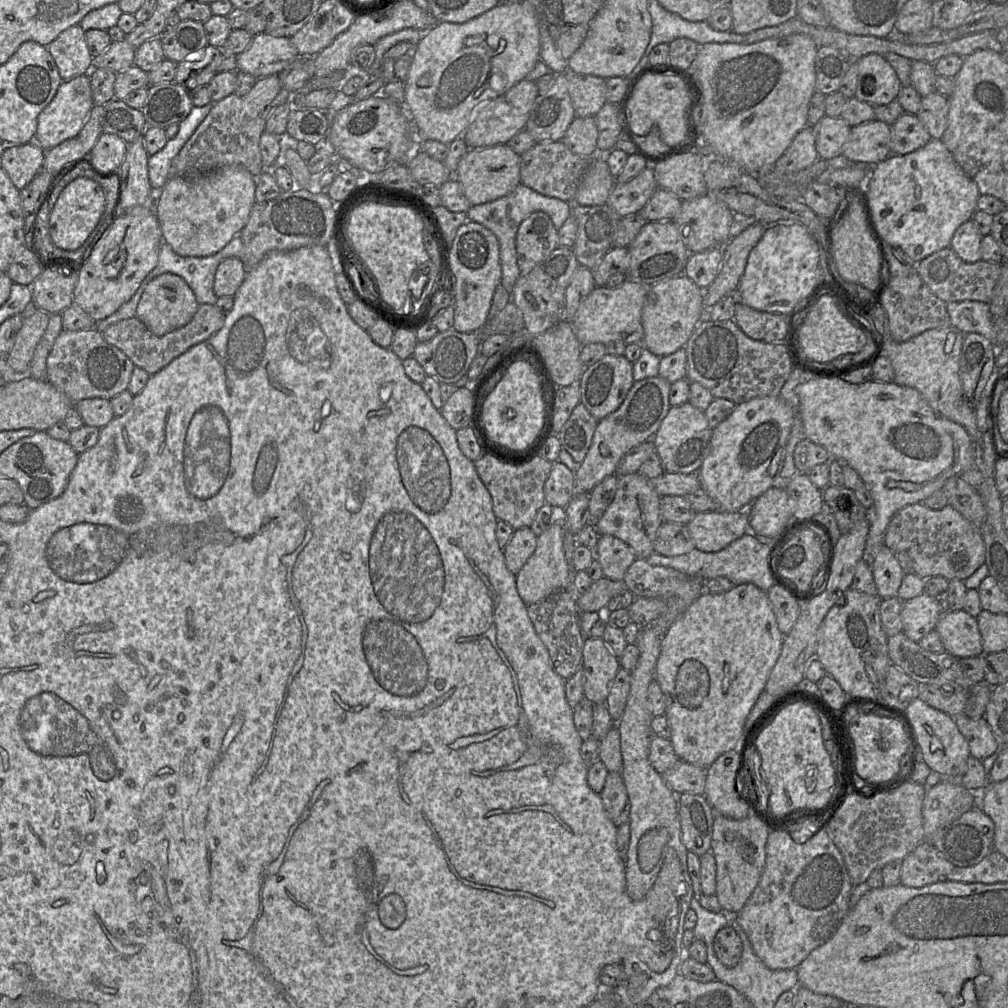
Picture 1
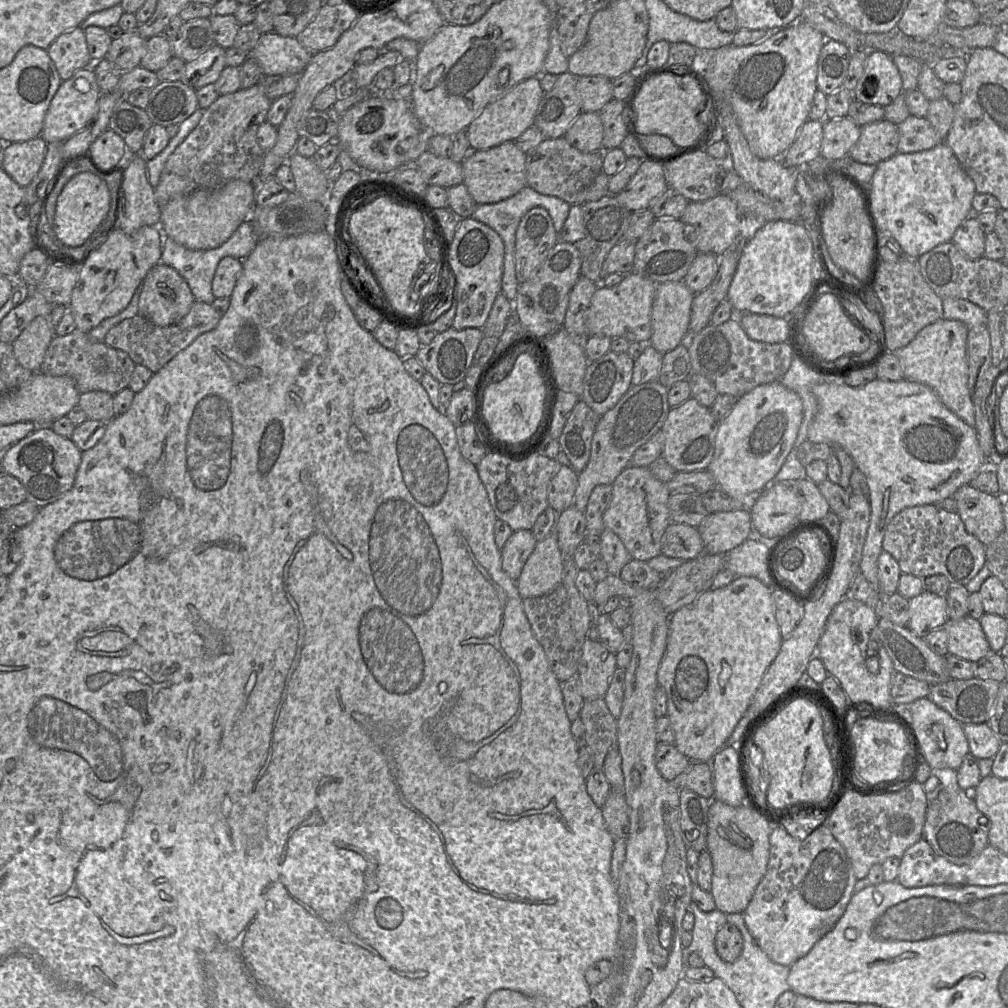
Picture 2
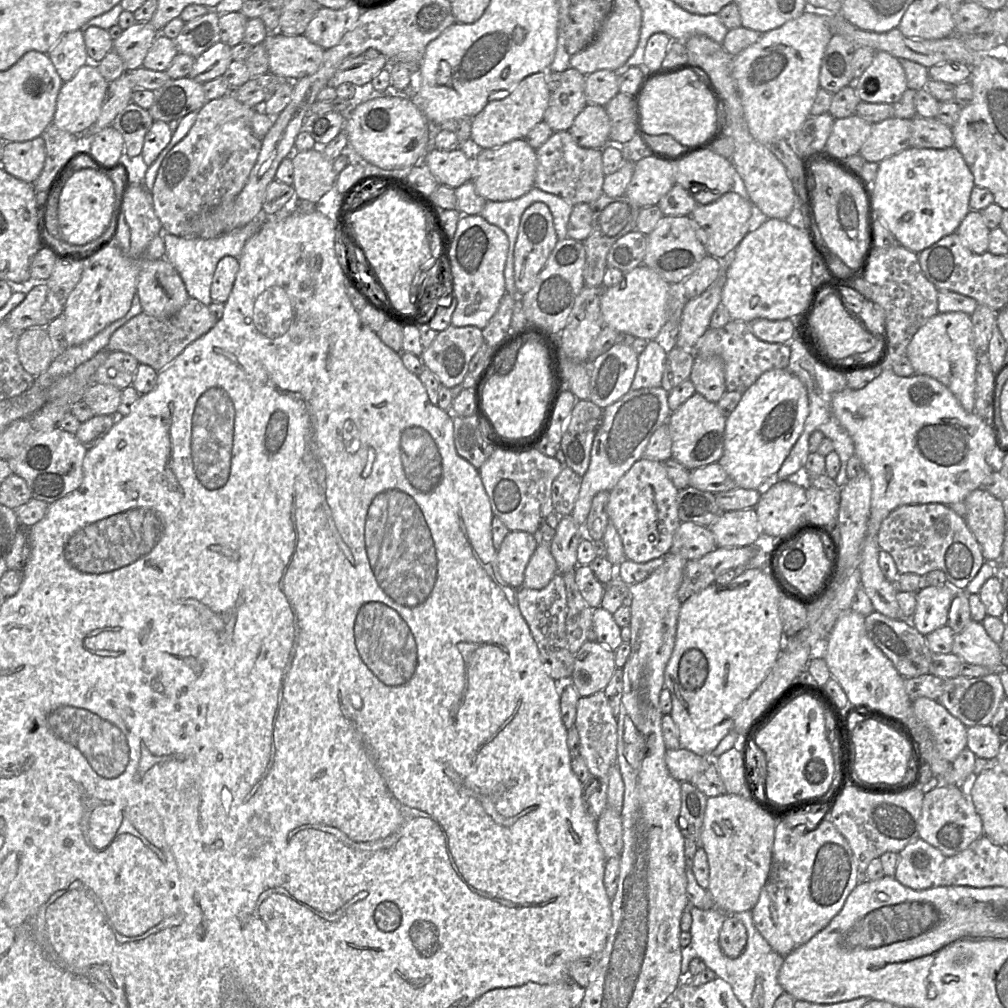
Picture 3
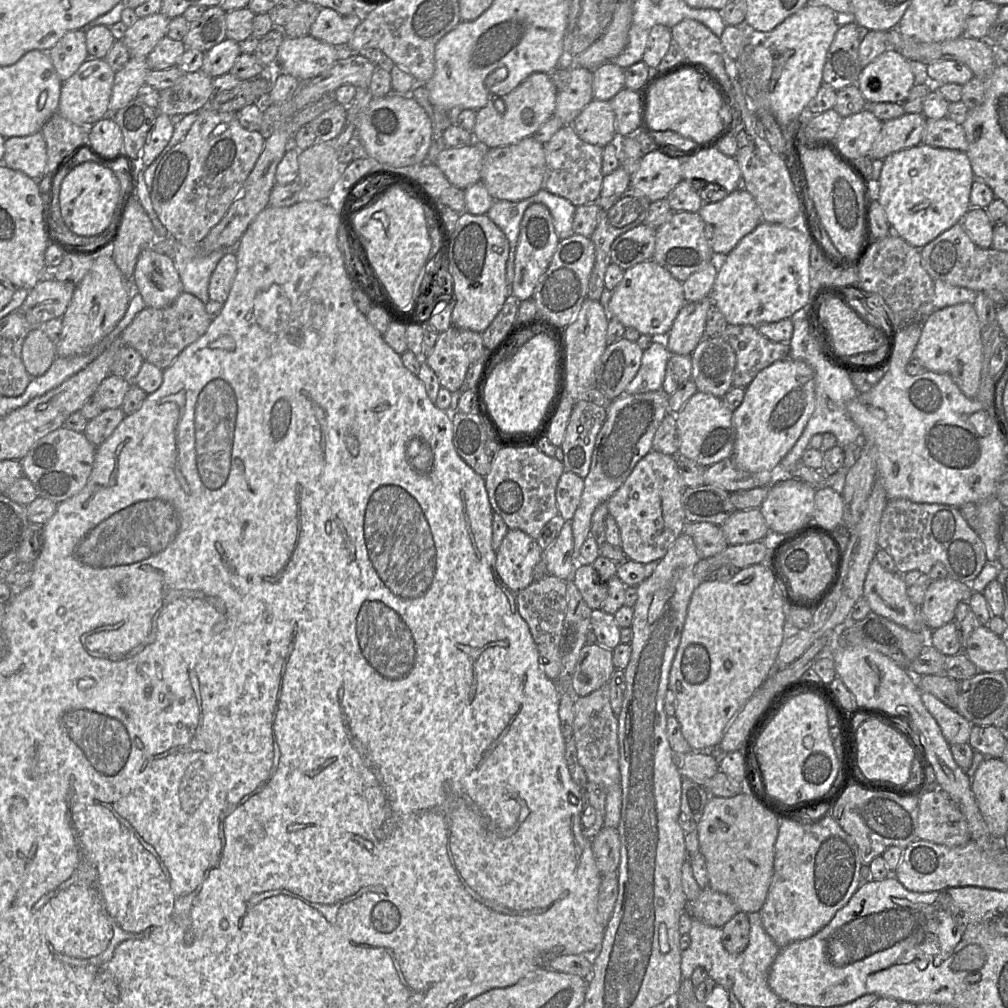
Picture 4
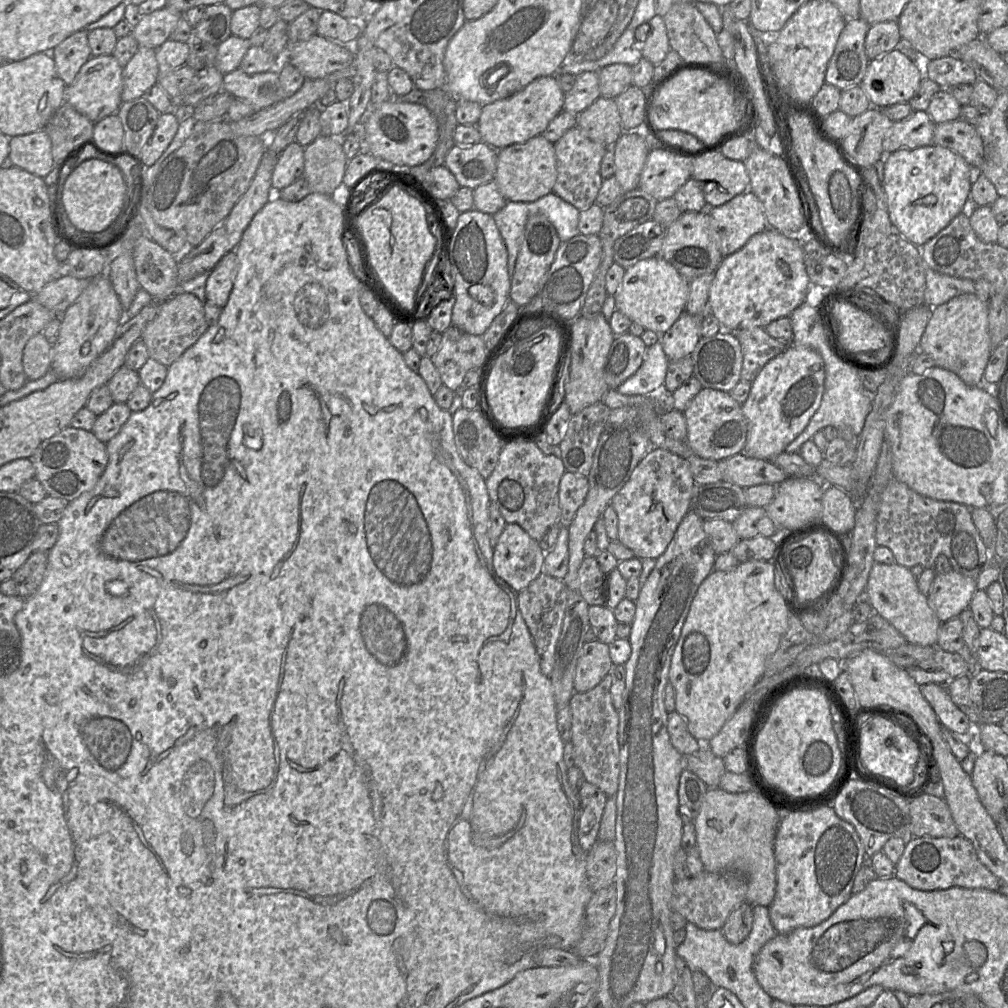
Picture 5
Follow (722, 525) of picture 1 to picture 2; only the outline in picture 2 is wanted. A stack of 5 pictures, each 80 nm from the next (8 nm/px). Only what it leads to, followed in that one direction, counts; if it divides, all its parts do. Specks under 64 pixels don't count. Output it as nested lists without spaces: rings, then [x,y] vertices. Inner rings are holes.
[[[749,509],[712,513],[697,528],[705,553],[725,554],[749,538],[751,513]]]

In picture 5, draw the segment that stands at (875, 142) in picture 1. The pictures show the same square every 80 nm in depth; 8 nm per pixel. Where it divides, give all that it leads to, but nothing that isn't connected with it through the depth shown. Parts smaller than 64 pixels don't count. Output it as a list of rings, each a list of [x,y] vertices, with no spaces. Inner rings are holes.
[[[914,111],[907,119],[893,122],[882,143],[884,154],[933,144],[934,127],[926,111]]]

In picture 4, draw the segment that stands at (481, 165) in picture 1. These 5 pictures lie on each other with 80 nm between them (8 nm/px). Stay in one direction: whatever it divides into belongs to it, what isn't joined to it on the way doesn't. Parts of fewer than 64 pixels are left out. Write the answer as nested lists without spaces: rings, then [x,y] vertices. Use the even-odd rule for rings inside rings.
[[[530,136],[515,144],[486,149],[480,181],[494,200],[518,202],[543,188],[545,173],[544,145]]]

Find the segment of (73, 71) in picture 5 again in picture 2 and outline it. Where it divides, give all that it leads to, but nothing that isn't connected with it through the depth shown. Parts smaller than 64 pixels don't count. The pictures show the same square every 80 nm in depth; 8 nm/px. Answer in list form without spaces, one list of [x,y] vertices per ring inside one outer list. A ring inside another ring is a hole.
[[[75,27],[62,33],[47,49],[62,81],[68,80],[79,69],[93,65],[84,30]]]

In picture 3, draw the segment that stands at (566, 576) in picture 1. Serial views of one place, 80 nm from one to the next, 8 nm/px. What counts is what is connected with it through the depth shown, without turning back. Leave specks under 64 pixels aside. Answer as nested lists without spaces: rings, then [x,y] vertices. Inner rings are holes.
[[[538,545],[524,572],[523,587],[542,589],[558,573],[557,563],[549,545]]]

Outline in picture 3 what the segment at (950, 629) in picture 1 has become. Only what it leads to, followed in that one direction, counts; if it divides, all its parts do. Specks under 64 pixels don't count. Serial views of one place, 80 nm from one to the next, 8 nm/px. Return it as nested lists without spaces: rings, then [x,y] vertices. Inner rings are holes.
[[[972,620],[962,632],[955,634],[952,653],[963,662],[989,668],[1004,668],[1000,645],[990,638],[981,622]]]

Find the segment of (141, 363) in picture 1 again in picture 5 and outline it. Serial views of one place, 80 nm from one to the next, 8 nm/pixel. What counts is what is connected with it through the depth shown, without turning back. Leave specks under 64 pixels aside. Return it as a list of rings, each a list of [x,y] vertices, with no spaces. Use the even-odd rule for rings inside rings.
[[[180,291],[159,303],[159,310],[153,320],[144,328],[141,340],[145,343],[150,358],[169,367],[207,330],[204,303],[195,295]]]

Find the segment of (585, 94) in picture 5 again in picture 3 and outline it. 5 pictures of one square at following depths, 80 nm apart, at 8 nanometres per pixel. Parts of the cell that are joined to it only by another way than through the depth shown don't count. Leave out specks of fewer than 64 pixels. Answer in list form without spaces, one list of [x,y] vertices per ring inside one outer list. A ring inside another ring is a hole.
[[[572,67],[562,72],[561,83],[551,92],[543,118],[553,132],[568,131],[575,117],[587,105],[585,77]]]

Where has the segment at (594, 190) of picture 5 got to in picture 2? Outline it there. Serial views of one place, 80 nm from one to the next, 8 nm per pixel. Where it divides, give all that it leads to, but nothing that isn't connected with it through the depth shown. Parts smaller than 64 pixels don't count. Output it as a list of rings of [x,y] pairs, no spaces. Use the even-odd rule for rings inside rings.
[[[565,137],[545,138],[526,153],[527,185],[540,194],[558,197],[571,205],[582,205],[595,178],[602,171],[602,153],[584,153],[571,146]]]

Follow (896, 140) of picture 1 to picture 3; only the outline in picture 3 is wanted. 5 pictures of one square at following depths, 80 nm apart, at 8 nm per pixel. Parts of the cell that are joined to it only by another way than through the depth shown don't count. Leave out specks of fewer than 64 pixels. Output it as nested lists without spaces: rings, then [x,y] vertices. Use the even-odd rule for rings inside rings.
[[[915,116],[911,119],[910,147],[944,149],[954,146],[952,127],[936,118]]]

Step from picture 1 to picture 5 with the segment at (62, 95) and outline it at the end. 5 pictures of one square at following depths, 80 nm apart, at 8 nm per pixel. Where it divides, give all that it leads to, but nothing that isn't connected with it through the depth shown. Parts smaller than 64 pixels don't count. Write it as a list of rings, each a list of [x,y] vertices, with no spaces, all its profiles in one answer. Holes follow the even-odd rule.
[[[113,55],[91,56],[81,67],[72,84],[66,87],[65,101],[93,123],[115,114],[122,104],[122,70],[123,67],[120,66]]]

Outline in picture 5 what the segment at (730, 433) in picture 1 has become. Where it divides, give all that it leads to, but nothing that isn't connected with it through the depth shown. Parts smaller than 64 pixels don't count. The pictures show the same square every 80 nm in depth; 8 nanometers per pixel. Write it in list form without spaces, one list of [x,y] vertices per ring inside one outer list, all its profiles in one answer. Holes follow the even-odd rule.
[[[788,345],[781,354],[771,359],[752,382],[750,394],[742,404],[747,420],[748,434],[743,454],[766,461],[773,461],[807,427],[822,402],[825,384],[825,365],[821,355],[811,348]]]

